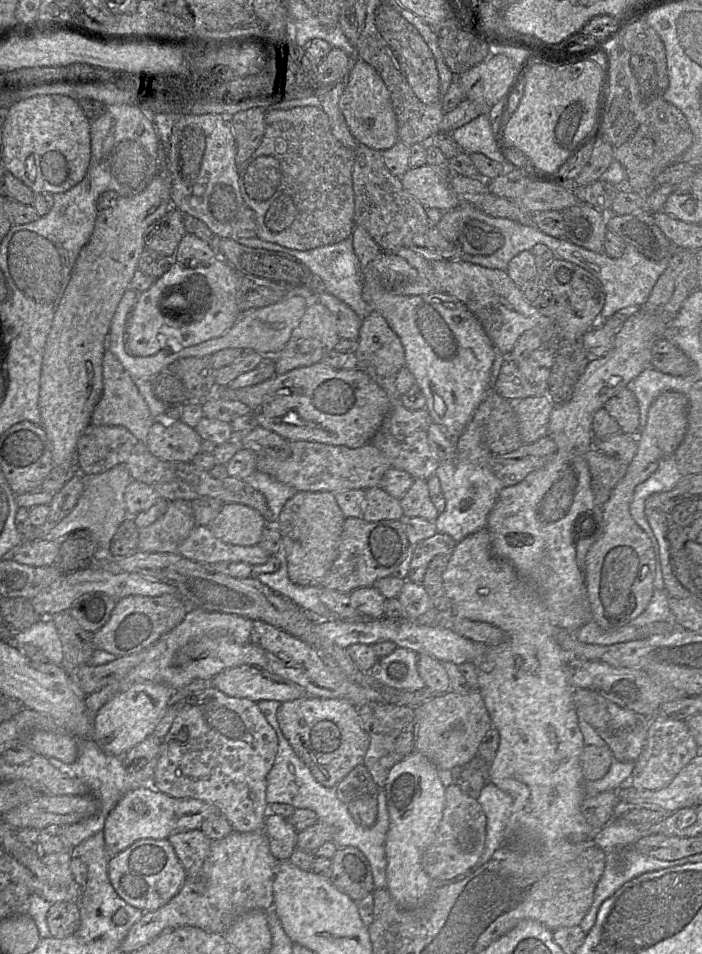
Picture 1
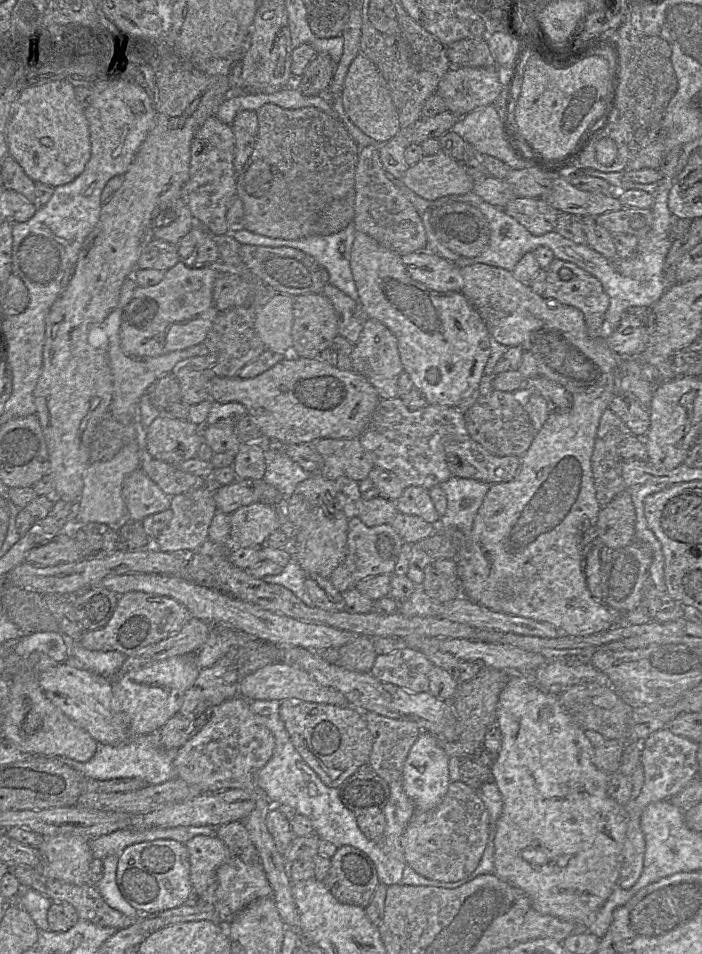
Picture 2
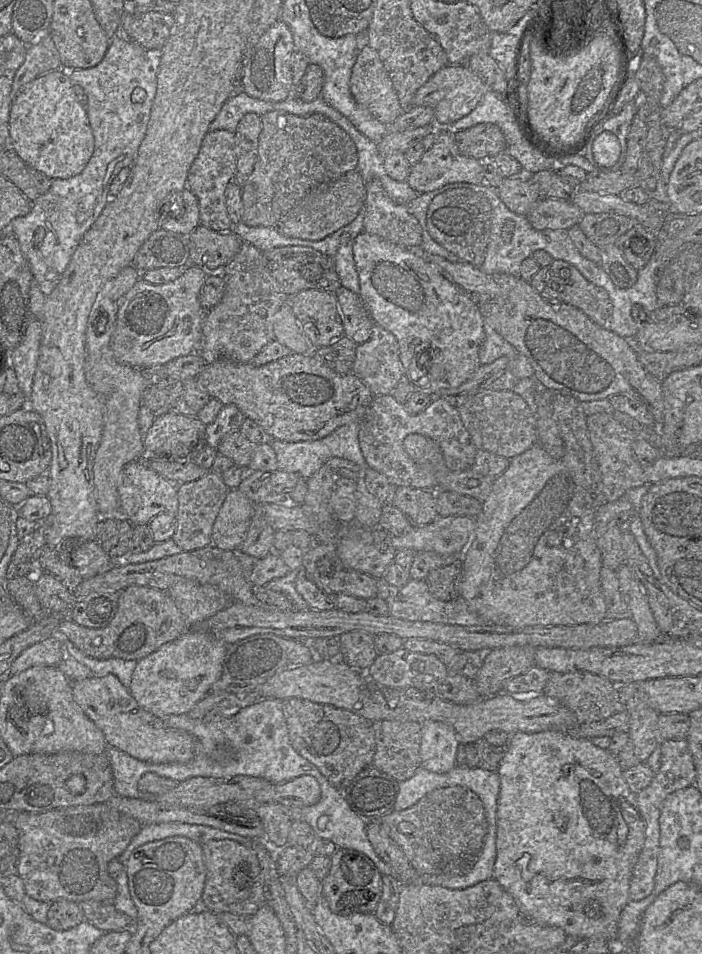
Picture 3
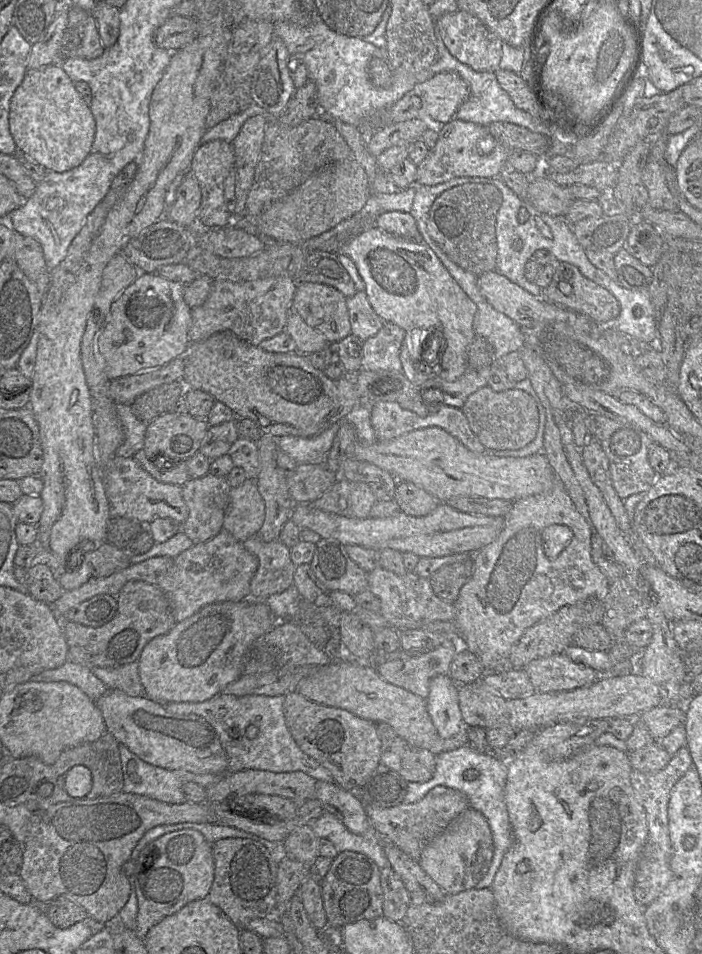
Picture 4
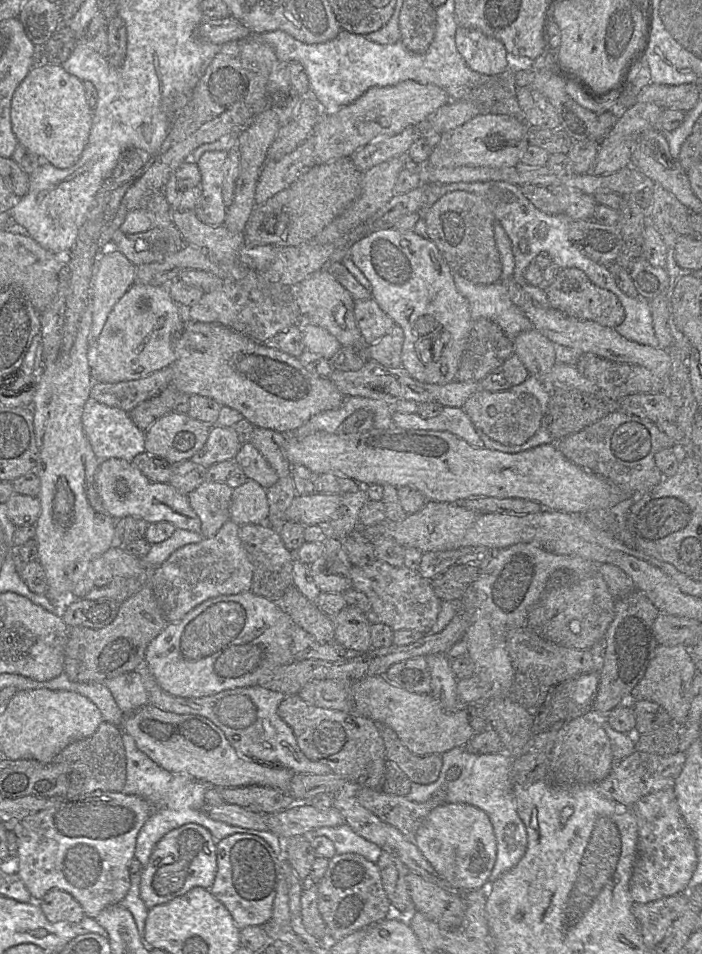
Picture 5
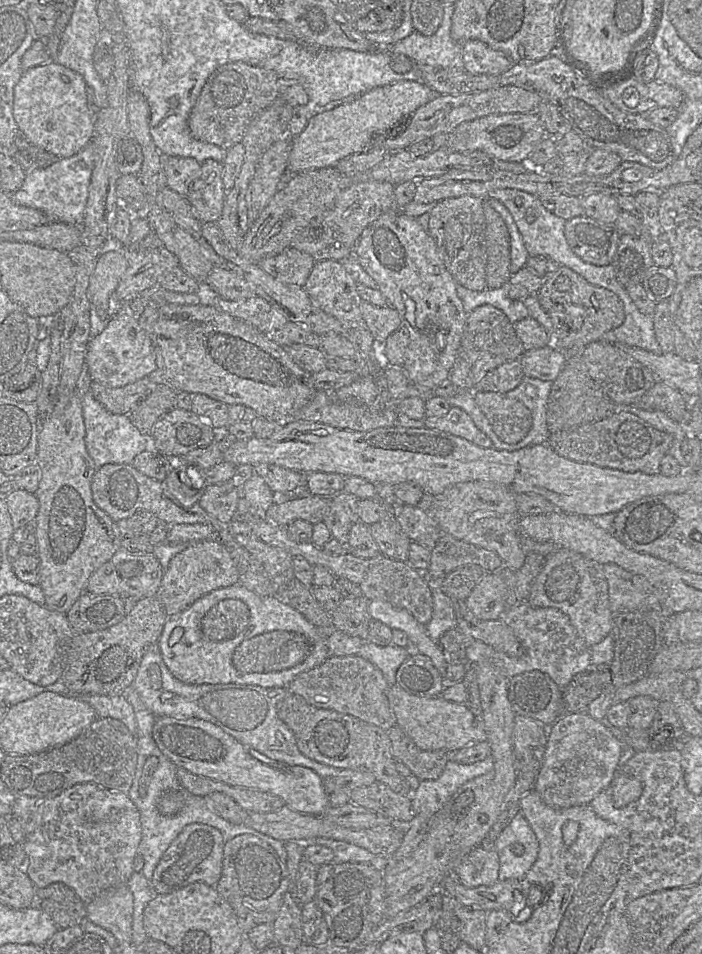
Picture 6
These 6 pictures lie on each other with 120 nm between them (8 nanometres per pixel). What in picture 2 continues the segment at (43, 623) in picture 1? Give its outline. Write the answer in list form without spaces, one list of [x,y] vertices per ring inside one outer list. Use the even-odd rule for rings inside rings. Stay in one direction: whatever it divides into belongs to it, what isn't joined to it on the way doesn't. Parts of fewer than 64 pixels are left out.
[[[35,632],[23,634],[14,648],[20,657],[27,657],[32,652],[42,652],[58,663],[69,657],[69,650],[60,632]]]

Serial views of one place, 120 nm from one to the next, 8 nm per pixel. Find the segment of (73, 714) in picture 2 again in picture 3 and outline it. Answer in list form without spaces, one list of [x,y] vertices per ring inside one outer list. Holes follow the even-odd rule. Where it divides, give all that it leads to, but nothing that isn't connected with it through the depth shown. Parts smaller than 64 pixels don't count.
[[[107,674],[105,676],[92,676],[90,678],[86,678],[83,680],[78,680],[72,682],[72,689],[73,689],[73,697],[76,703],[80,706],[82,711],[85,713],[85,715],[91,719],[94,724],[103,732],[104,737],[106,739],[107,746],[112,746],[115,747],[119,750],[124,751],[125,753],[129,754],[130,756],[144,761],[144,762],[149,762],[149,763],[154,763],[154,764],[163,764],[163,763],[188,763],[190,762],[196,755],[196,739],[195,737],[189,733],[186,730],[181,730],[177,728],[173,728],[168,726],[165,721],[167,721],[167,717],[159,717],[156,716],[147,710],[143,709],[138,705],[136,700],[133,698],[131,693],[129,692],[129,689],[126,688],[125,686],[122,685],[122,683],[118,680],[116,676],[113,674]]]

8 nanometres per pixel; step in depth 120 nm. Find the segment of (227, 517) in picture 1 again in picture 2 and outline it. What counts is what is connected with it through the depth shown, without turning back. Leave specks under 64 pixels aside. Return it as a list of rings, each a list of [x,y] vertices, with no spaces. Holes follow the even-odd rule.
[[[252,503],[229,515],[233,547],[263,547],[269,535],[280,529],[282,516],[273,505]]]

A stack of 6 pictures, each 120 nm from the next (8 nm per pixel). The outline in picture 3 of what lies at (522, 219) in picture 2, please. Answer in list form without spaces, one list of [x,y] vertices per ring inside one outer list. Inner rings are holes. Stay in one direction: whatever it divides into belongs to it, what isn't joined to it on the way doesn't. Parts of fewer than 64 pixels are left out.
[[[542,198],[526,215],[536,230],[570,229],[578,225],[584,213],[569,200]]]

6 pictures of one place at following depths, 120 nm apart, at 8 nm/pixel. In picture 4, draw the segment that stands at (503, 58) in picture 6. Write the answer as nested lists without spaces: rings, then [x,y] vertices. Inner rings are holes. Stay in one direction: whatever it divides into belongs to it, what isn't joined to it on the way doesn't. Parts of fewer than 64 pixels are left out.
[[[463,10],[446,13],[435,19],[436,37],[442,39],[449,52],[460,62],[476,71],[495,72],[499,69],[503,41],[477,17]]]

